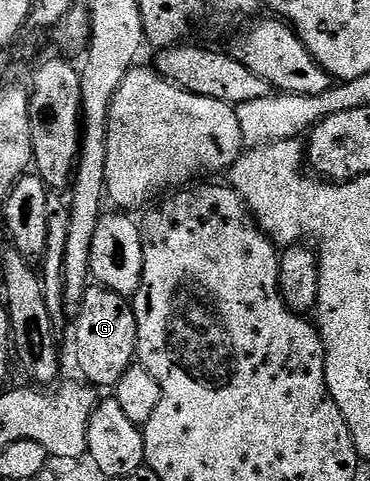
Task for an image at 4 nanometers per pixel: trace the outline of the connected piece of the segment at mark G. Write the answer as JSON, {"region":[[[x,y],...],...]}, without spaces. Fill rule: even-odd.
{"region":[[[101,286],[87,287],[74,324],[74,348],[78,351],[78,368],[95,389],[113,389],[135,363],[138,355],[138,327],[133,303],[127,297]]]}

